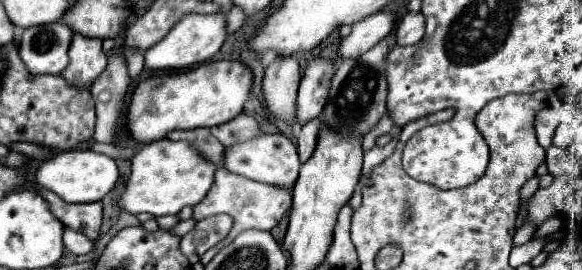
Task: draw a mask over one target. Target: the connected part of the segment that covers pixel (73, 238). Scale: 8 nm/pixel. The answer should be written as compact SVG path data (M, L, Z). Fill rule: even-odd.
M64 226L64 234L62 234L64 246L74 252L74 254L87 254L92 250L93 242L87 239L82 233L76 230L70 230Z

